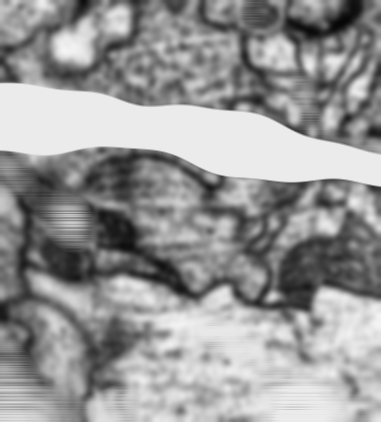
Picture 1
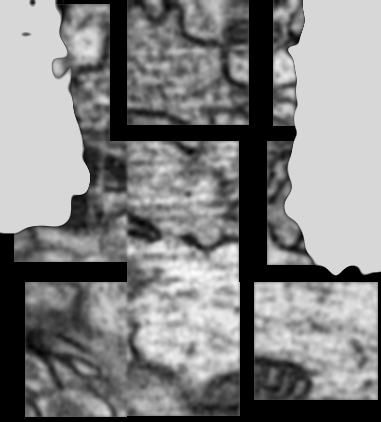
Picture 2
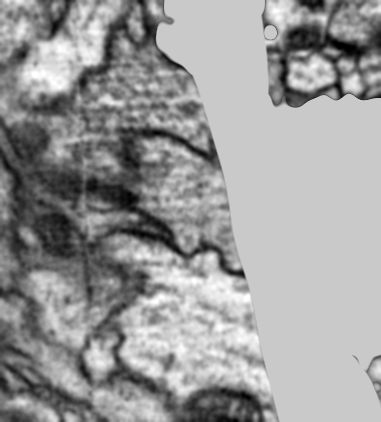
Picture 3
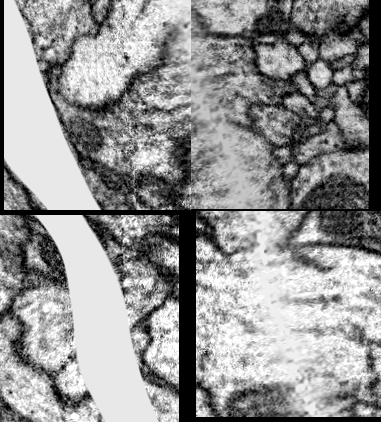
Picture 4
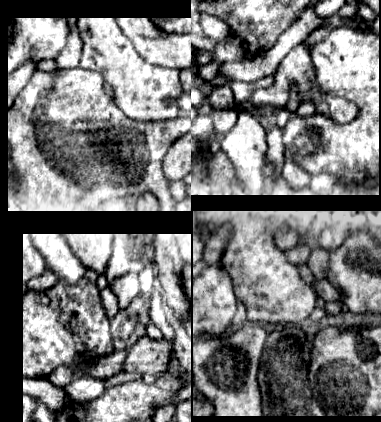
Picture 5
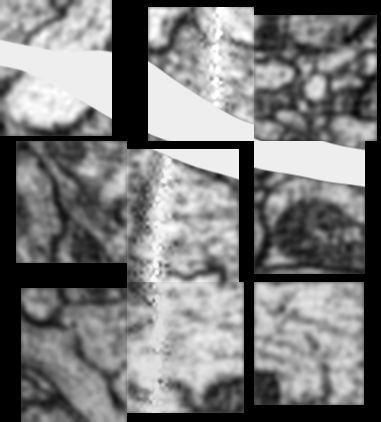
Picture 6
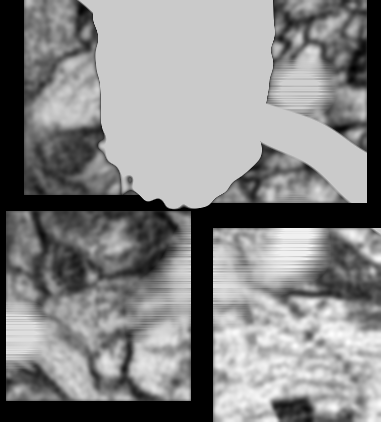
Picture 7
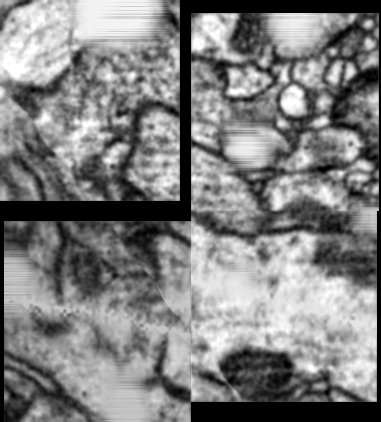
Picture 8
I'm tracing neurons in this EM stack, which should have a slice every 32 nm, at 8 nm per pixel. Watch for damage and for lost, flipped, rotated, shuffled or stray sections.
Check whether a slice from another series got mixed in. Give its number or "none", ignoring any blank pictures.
5

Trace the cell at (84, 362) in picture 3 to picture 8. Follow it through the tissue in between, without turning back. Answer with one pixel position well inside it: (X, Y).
(142, 367)

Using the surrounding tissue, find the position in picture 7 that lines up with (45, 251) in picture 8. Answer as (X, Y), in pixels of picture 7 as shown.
(27, 259)

